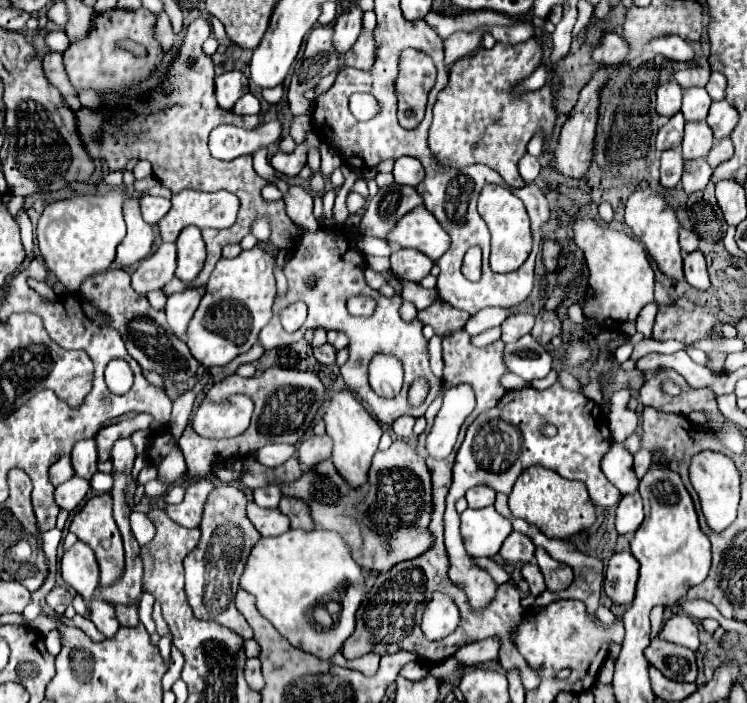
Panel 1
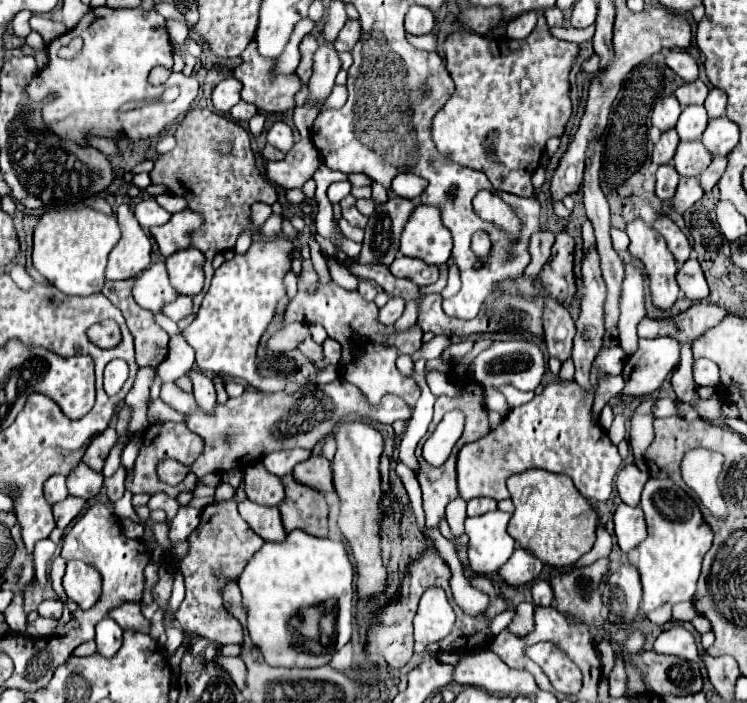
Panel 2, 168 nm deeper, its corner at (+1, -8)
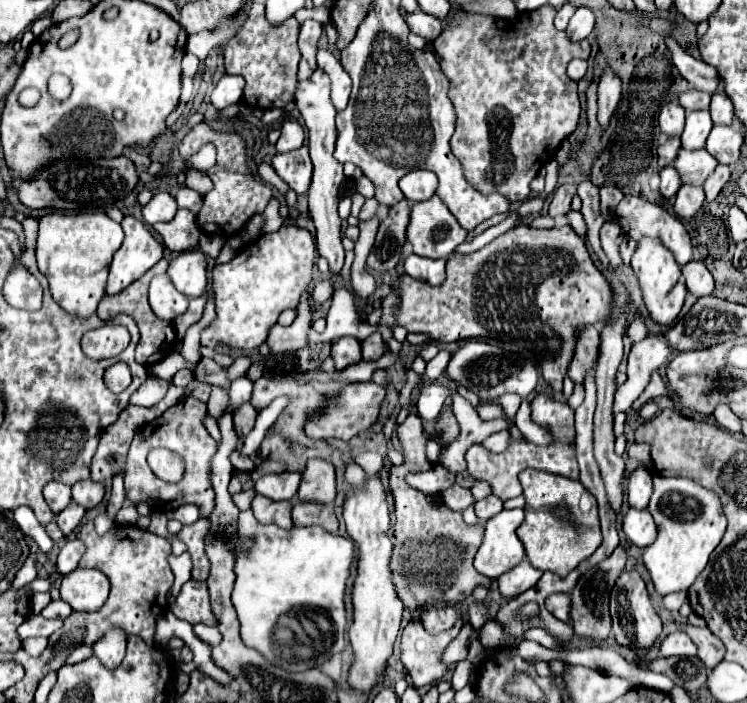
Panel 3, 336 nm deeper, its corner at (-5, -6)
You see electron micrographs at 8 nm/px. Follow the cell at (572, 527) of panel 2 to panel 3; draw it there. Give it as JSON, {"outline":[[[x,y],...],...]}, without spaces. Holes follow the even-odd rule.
{"outline":[[[526,468],[518,478],[522,482],[526,498],[526,518],[516,532],[520,542],[524,544],[526,556],[534,568],[566,576],[582,560],[590,558],[602,542],[596,498],[590,496],[578,480],[570,480],[558,474]],[[584,498],[590,500],[588,506],[584,506]]]}

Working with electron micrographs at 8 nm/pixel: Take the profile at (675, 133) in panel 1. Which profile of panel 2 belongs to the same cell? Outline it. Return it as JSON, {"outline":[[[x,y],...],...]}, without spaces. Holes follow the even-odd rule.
{"outline":[[[668,130],[662,134],[660,142],[654,146],[654,152],[652,152],[652,162],[656,164],[670,164],[674,154],[676,154],[676,146],[678,146],[680,138],[676,134],[676,130]]]}

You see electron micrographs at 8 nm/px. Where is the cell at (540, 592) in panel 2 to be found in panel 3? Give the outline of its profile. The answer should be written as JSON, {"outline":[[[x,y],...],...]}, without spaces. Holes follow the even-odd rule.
{"outline":[[[550,594],[546,598],[546,608],[552,612],[558,620],[570,622],[570,596],[568,594]]]}

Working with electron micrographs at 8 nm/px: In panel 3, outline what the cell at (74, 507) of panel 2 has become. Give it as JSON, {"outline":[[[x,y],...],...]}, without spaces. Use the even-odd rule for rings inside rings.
{"outline":[[[72,502],[68,508],[64,508],[64,510],[56,516],[56,524],[58,524],[60,530],[68,536],[70,532],[74,532],[74,530],[80,526],[80,522],[84,520],[84,514],[86,514],[86,508],[80,506],[80,504],[76,504],[76,502]]]}

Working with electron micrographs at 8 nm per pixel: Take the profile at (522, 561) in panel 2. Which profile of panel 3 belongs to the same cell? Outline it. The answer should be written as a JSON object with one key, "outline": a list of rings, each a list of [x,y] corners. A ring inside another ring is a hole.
{"outline":[[[522,560],[518,566],[514,566],[512,570],[508,570],[506,574],[502,574],[498,578],[500,594],[506,598],[516,598],[518,594],[536,586],[540,576],[542,576],[542,572],[538,568],[534,568],[528,560]]]}

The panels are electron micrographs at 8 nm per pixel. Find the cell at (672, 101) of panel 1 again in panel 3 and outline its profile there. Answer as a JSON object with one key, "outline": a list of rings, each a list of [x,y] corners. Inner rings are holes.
{"outline":[[[674,100],[660,112],[660,130],[668,136],[680,136],[684,130],[684,108]]]}

